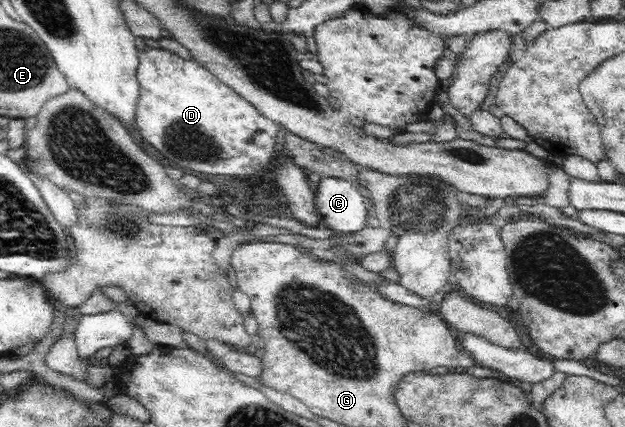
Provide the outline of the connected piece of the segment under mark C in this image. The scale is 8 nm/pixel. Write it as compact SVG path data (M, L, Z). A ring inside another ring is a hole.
M342 178L321 179L314 193L314 202L323 227L341 235L365 226L364 217L368 212L357 187L357 184Z

